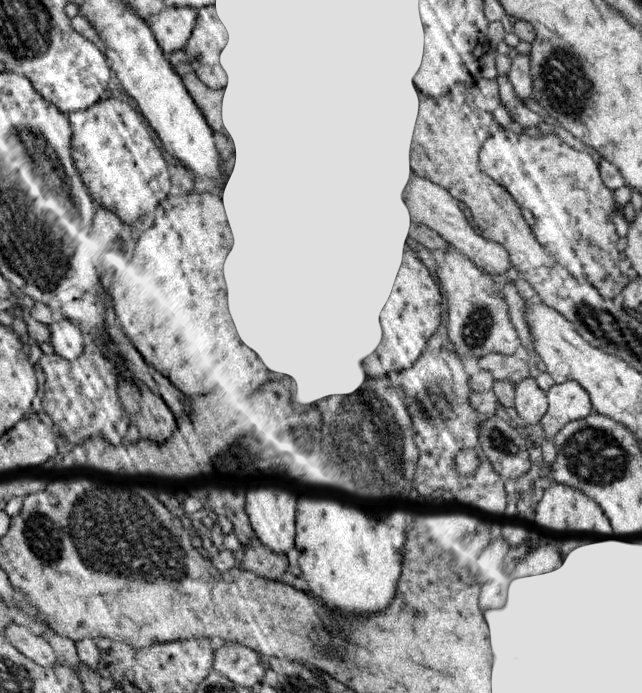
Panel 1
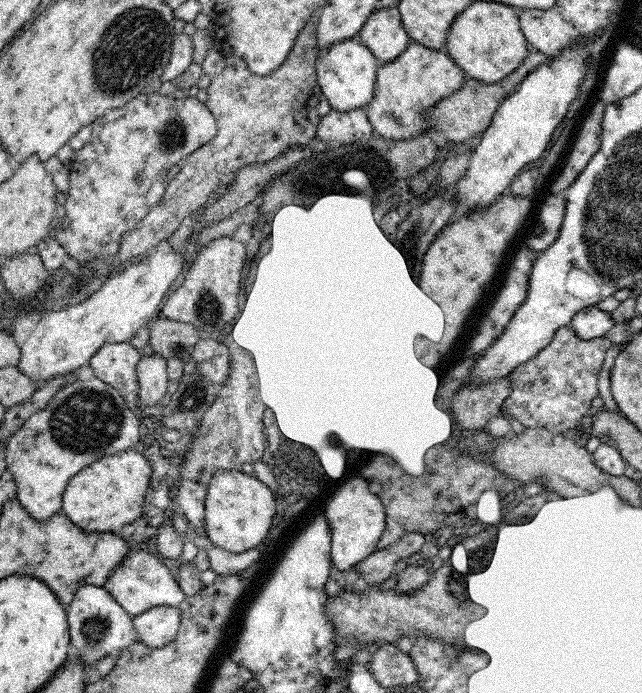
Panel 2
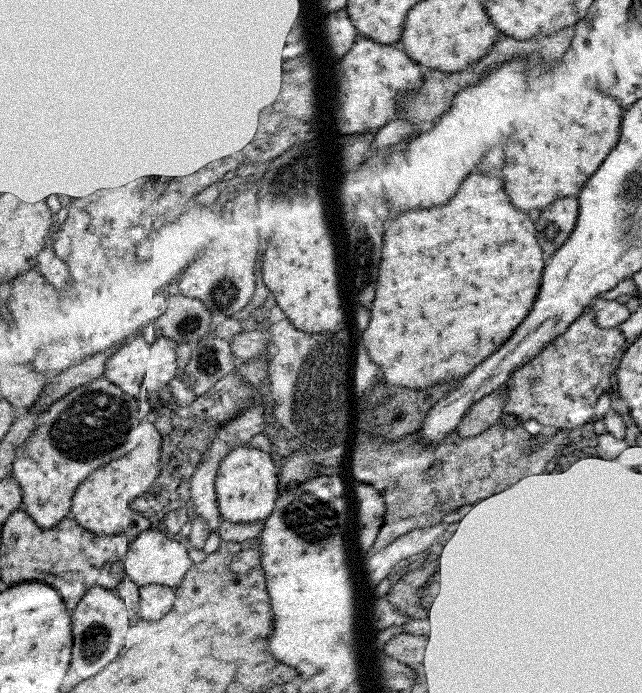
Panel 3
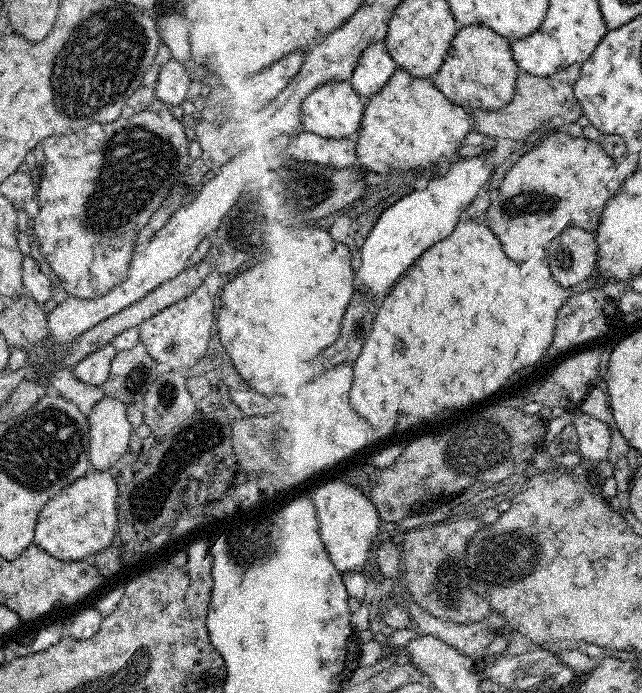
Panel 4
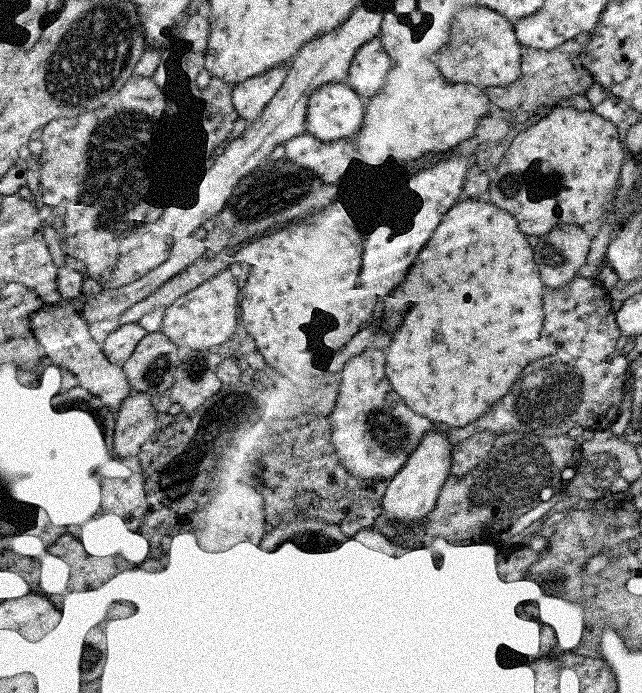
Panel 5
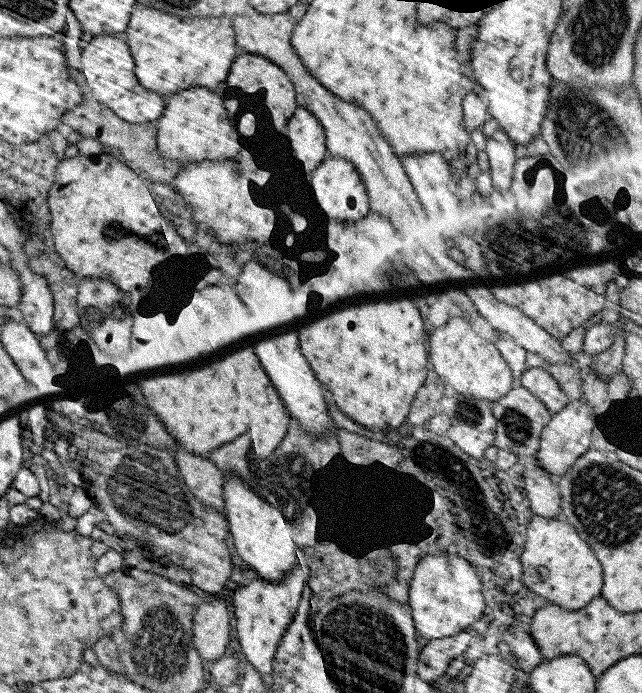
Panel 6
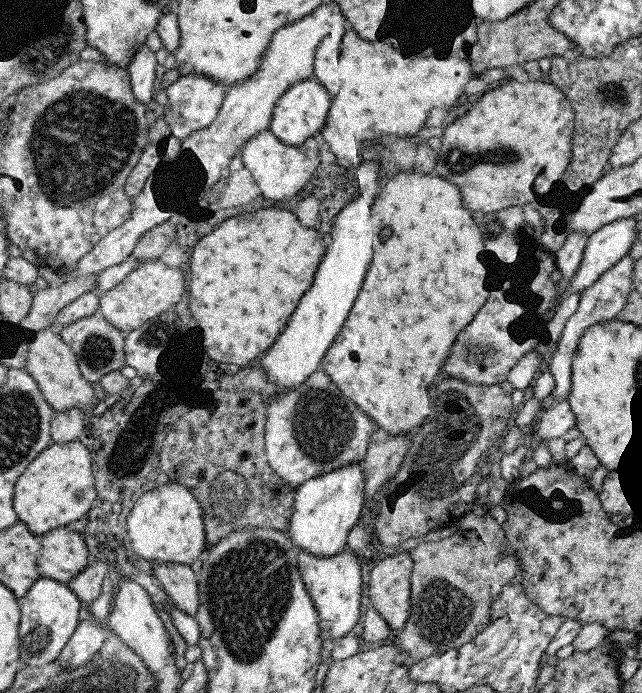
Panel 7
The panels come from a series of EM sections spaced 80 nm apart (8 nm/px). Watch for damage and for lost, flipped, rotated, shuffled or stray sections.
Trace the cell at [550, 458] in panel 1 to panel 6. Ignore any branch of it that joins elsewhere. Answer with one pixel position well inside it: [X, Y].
[541, 383]

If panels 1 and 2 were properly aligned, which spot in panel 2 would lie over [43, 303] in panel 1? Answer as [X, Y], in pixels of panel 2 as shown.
[606, 295]

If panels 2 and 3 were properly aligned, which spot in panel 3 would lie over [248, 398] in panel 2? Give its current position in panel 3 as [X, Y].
[258, 368]

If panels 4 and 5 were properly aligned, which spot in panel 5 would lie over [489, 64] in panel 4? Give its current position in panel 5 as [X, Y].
[490, 37]

